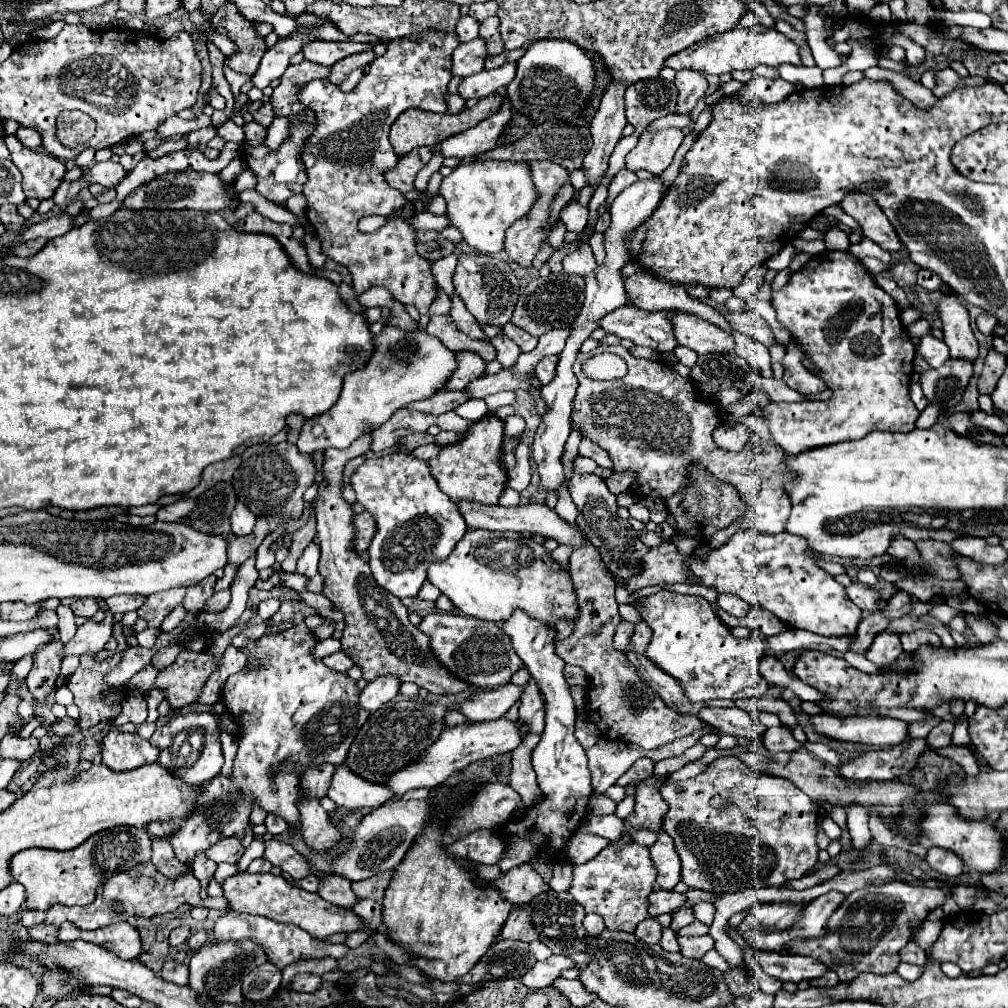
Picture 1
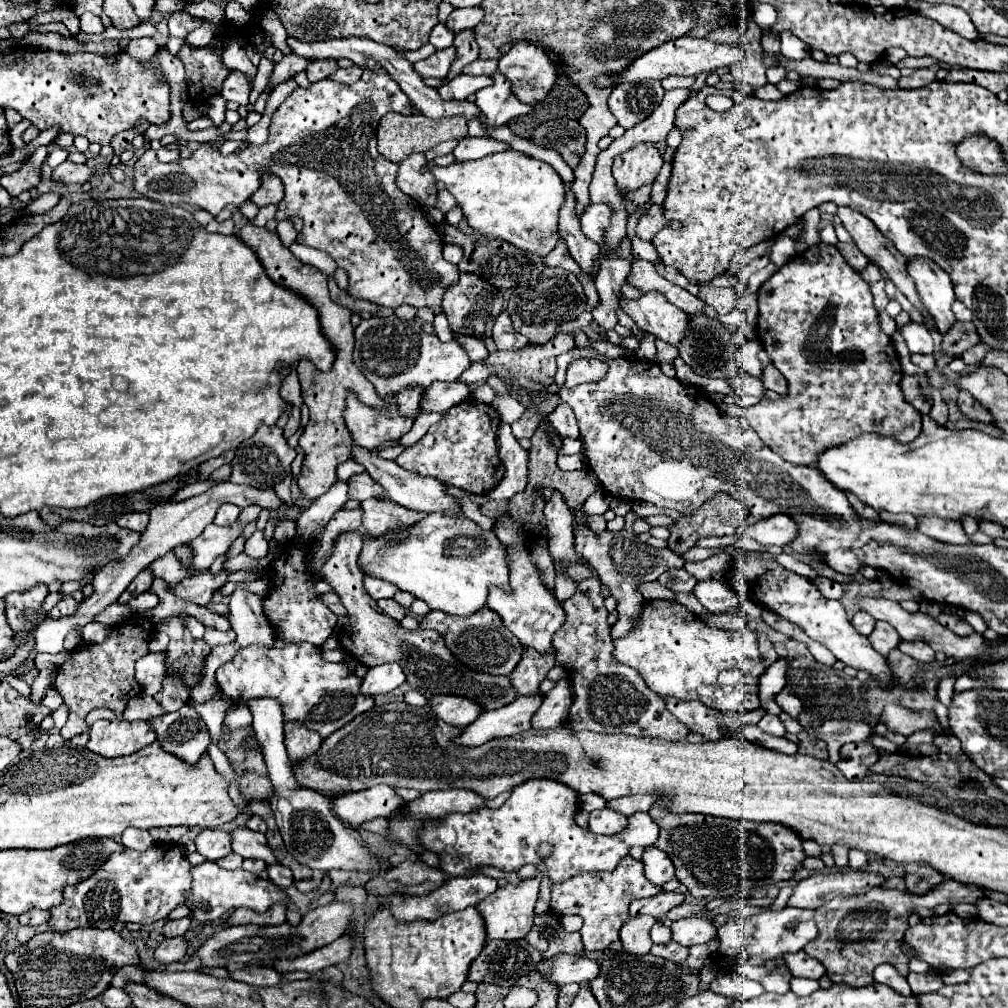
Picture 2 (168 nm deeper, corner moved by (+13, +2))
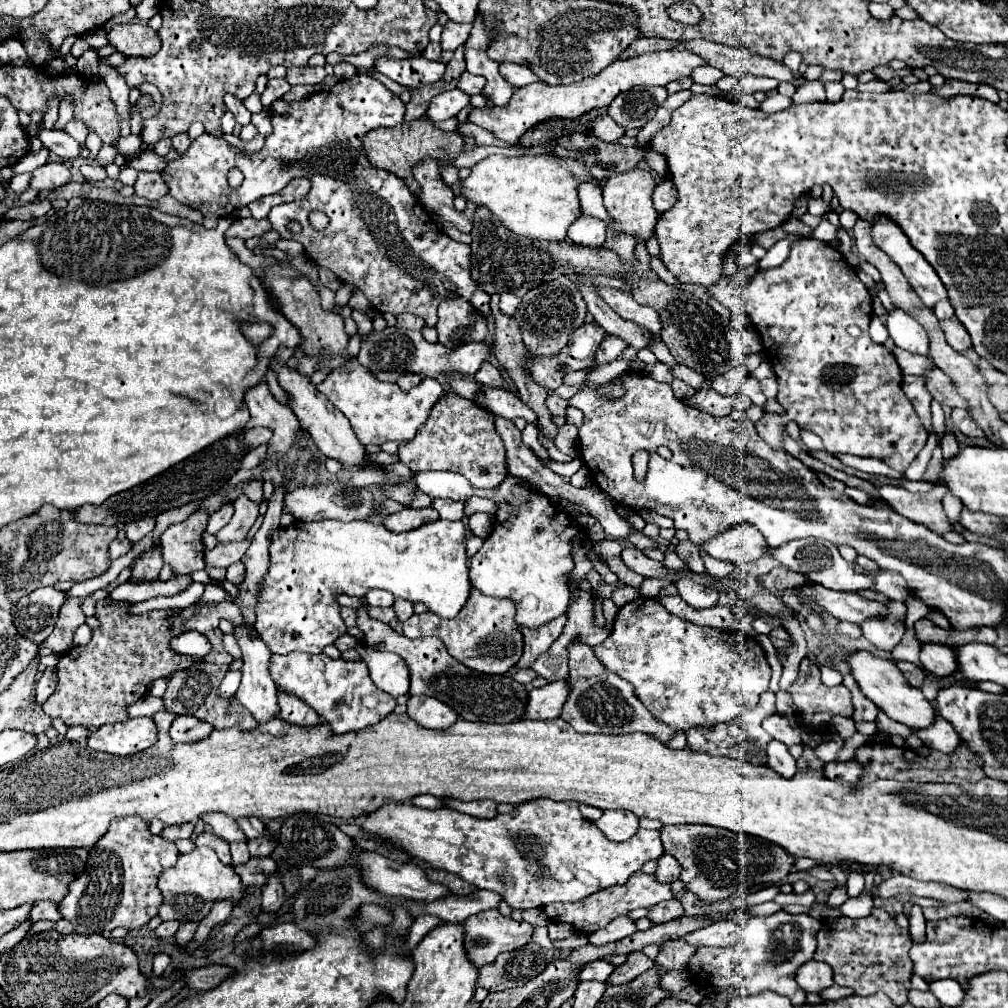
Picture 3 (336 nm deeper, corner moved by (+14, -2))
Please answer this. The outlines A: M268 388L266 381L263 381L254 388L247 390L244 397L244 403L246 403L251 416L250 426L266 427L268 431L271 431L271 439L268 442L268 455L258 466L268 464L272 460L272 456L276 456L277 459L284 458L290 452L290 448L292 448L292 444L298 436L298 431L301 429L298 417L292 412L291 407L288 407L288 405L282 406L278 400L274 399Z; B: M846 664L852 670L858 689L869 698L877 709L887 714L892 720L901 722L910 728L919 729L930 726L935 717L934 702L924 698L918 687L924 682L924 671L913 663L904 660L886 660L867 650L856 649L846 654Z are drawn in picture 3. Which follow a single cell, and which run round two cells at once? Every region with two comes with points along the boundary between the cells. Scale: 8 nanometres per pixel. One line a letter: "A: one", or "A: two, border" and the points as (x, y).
A: one
B: two, border (896, 661), (895, 664), (903, 676), (912, 685), (917, 687)

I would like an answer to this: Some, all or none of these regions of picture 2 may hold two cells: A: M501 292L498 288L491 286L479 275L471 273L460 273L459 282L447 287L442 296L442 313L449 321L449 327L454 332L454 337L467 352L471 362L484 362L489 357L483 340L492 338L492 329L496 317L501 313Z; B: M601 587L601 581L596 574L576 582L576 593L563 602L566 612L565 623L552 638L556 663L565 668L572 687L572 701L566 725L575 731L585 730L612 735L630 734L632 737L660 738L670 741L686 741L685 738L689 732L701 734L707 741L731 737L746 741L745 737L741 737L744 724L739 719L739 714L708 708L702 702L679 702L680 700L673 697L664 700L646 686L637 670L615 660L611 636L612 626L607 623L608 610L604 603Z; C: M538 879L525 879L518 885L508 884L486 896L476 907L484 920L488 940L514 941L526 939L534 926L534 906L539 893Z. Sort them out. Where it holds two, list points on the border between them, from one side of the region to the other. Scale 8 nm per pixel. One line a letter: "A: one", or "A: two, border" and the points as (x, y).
A: two, border (454, 334), (470, 335), (482, 340)
B: two, border (665, 700), (666, 708), (690, 731)
C: one

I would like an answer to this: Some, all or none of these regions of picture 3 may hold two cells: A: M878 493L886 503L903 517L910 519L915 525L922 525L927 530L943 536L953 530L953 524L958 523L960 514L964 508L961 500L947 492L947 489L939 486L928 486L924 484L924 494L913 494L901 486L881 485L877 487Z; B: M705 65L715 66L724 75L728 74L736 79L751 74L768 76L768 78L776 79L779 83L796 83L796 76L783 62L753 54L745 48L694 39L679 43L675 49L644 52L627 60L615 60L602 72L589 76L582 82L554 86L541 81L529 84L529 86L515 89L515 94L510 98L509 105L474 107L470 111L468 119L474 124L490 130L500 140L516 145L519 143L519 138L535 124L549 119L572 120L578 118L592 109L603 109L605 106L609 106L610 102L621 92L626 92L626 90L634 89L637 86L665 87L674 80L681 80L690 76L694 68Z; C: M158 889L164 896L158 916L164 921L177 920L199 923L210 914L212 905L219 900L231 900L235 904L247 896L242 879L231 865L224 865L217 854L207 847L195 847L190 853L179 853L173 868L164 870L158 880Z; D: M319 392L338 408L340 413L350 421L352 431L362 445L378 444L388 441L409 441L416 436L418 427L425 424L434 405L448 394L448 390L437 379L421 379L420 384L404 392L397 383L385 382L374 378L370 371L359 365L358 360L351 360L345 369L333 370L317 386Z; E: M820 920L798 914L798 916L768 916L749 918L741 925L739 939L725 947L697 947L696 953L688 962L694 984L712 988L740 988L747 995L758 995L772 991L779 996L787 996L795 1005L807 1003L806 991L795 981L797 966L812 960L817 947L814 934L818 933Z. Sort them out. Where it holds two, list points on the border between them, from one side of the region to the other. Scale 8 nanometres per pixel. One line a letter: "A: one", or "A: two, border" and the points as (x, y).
A: two, border (947, 492), (941, 499), (941, 507), (952, 524)
B: two, border (676, 48), (685, 48), (698, 53), (707, 64)
C: one
D: one
E: one

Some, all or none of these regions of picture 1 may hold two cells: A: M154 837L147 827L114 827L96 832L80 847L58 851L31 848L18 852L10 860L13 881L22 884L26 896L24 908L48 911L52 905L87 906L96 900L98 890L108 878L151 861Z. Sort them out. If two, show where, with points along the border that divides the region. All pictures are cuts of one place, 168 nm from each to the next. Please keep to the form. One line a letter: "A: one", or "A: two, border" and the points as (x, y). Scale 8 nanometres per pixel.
A: one

